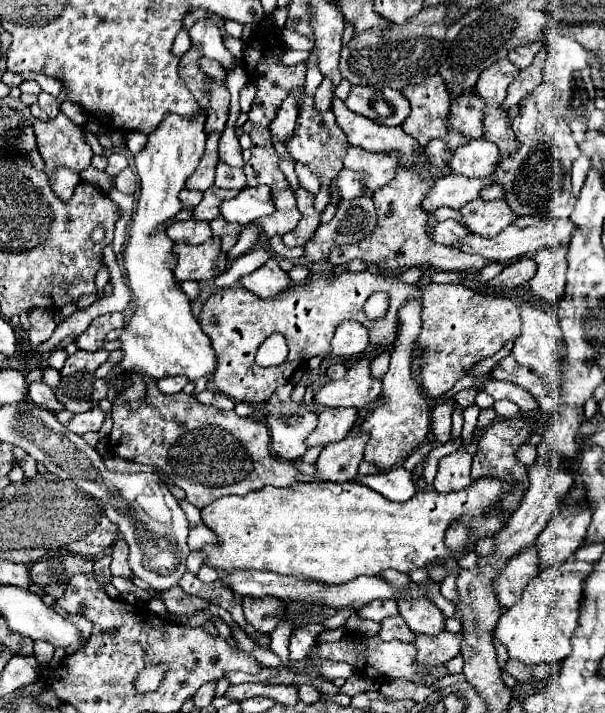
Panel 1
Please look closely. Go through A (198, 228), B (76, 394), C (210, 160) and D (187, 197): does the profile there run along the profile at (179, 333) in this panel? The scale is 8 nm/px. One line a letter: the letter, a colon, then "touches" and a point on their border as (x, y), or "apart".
A: touches (169, 236)
B: touches (107, 387)
C: touches (199, 162)
D: touches (180, 199)

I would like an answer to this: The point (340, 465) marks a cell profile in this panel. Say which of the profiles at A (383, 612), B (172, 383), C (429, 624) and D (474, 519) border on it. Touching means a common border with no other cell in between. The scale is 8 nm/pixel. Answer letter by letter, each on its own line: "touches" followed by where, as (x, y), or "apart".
A: apart
B: apart
C: apart
D: touches (333, 482)

